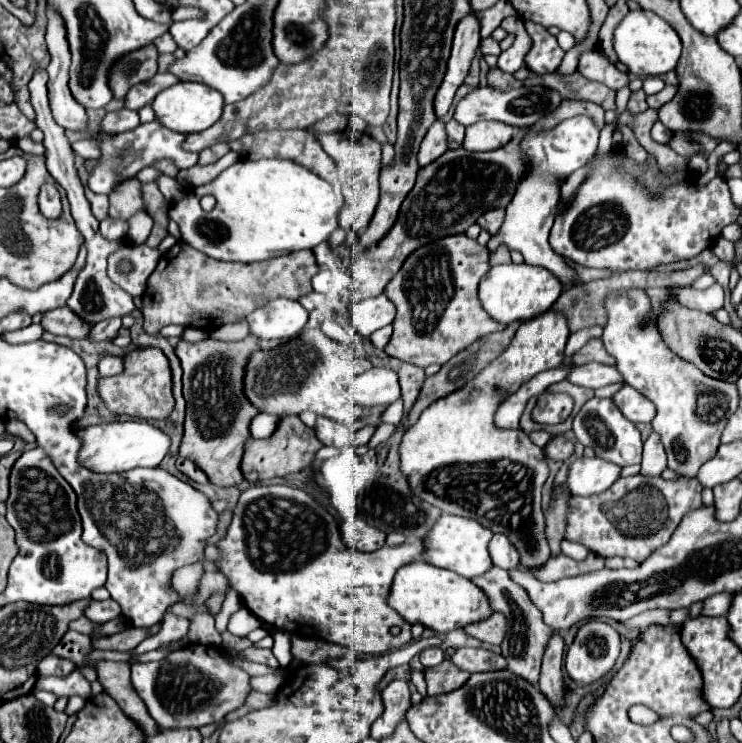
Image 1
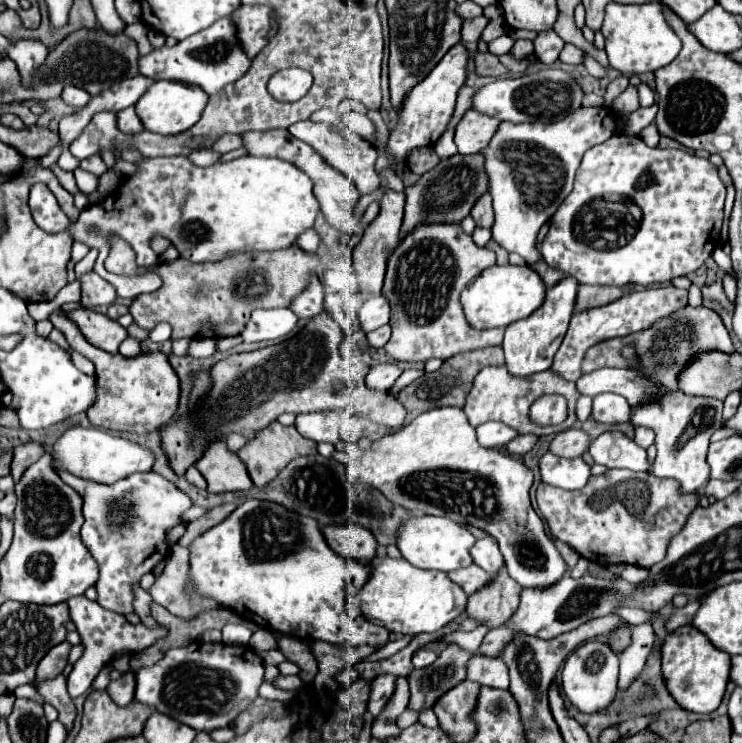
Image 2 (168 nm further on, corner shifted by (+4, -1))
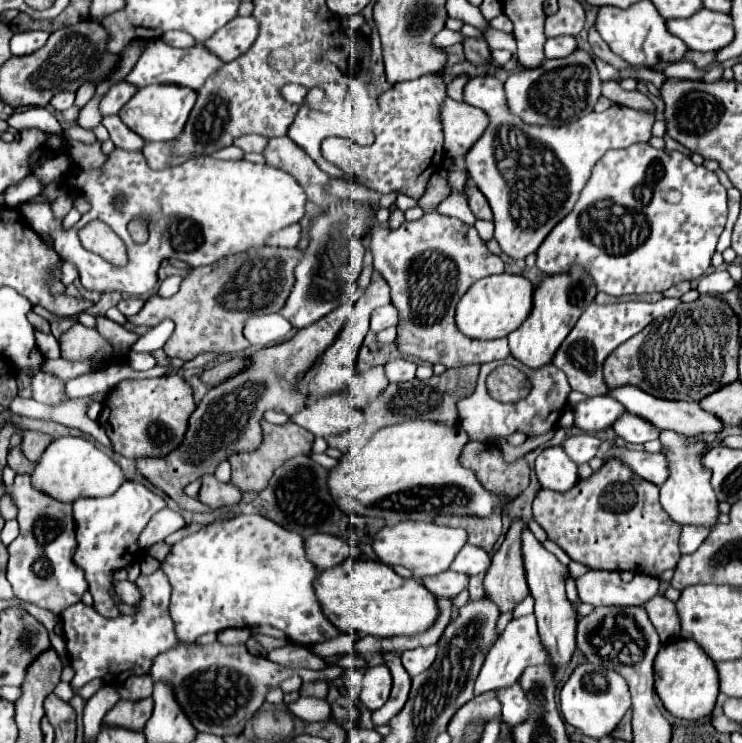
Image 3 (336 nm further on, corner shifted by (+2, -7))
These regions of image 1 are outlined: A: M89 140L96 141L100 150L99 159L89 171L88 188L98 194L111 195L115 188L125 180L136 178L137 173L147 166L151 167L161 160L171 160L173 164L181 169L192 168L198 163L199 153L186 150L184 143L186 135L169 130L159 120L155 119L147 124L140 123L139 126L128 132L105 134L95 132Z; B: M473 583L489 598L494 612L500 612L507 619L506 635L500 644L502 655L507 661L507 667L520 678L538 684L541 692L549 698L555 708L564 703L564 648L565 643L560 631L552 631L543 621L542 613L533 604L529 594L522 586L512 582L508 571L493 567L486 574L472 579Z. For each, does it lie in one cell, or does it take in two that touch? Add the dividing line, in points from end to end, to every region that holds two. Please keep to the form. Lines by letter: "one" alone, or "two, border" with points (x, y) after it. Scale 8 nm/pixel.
A: one
B: two, border (553, 632), (544, 646), (538, 683)

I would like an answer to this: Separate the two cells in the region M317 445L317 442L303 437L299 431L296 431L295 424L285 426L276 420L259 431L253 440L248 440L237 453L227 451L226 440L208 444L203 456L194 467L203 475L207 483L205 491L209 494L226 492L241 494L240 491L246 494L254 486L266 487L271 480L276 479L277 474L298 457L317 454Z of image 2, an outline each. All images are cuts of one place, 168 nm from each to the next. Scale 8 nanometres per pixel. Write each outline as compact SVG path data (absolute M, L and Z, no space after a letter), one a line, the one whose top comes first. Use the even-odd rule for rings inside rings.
M276 420L259 431L253 440L248 440L247 444L241 447L236 454L246 467L255 488L262 488L266 487L271 480L276 479L276 475L280 474L288 464L293 463L298 457L317 454L317 445L317 442L303 437L299 431L296 431L295 424L285 426Z
M226 440L208 444L195 468L201 472L207 483L206 492L236 492L246 494L254 487L243 462L236 453L227 451Z

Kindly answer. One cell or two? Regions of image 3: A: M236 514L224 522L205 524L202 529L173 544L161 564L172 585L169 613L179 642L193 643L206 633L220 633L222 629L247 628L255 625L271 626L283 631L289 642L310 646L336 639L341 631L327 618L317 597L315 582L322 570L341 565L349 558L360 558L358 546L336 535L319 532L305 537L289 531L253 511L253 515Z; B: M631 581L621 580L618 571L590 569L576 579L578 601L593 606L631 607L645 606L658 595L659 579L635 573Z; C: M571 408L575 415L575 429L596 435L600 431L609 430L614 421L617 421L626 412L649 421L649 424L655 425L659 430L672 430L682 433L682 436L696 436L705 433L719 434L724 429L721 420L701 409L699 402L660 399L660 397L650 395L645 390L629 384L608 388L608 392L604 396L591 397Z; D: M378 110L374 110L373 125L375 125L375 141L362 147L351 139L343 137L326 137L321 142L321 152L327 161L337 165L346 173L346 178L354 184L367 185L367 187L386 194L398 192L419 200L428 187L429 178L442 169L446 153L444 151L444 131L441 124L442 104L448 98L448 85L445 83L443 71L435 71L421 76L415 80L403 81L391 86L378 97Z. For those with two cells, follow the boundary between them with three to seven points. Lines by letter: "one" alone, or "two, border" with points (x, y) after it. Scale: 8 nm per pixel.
A: two, border (306, 538), (304, 549), (307, 558), (321, 570)
B: one
C: two, border (605, 394), (618, 400), (626, 411)
D: one

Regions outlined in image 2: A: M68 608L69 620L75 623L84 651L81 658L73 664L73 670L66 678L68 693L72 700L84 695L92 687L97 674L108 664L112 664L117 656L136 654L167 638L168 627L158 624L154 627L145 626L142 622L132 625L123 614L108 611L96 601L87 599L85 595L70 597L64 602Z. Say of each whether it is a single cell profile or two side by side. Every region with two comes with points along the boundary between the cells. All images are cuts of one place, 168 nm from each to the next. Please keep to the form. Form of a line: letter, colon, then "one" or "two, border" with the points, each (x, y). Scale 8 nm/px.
A: one

